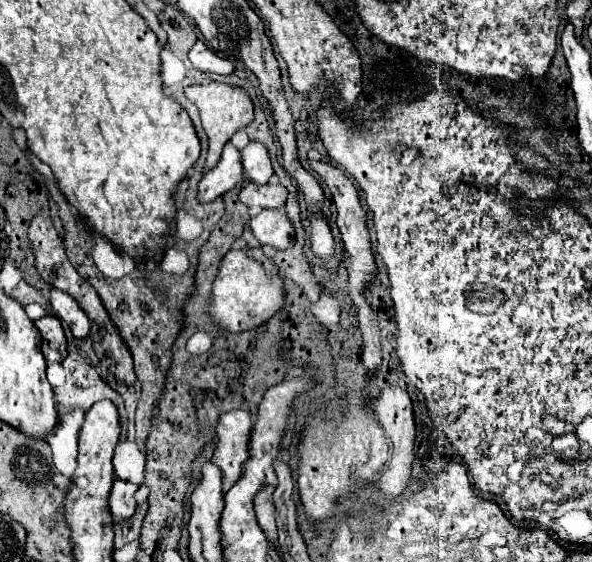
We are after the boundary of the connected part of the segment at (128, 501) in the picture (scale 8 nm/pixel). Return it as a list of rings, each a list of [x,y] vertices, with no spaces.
[[[114,481],[112,491],[110,491],[110,511],[114,521],[130,519],[136,511],[136,499],[134,493],[138,491],[138,485],[128,483],[128,481]]]

